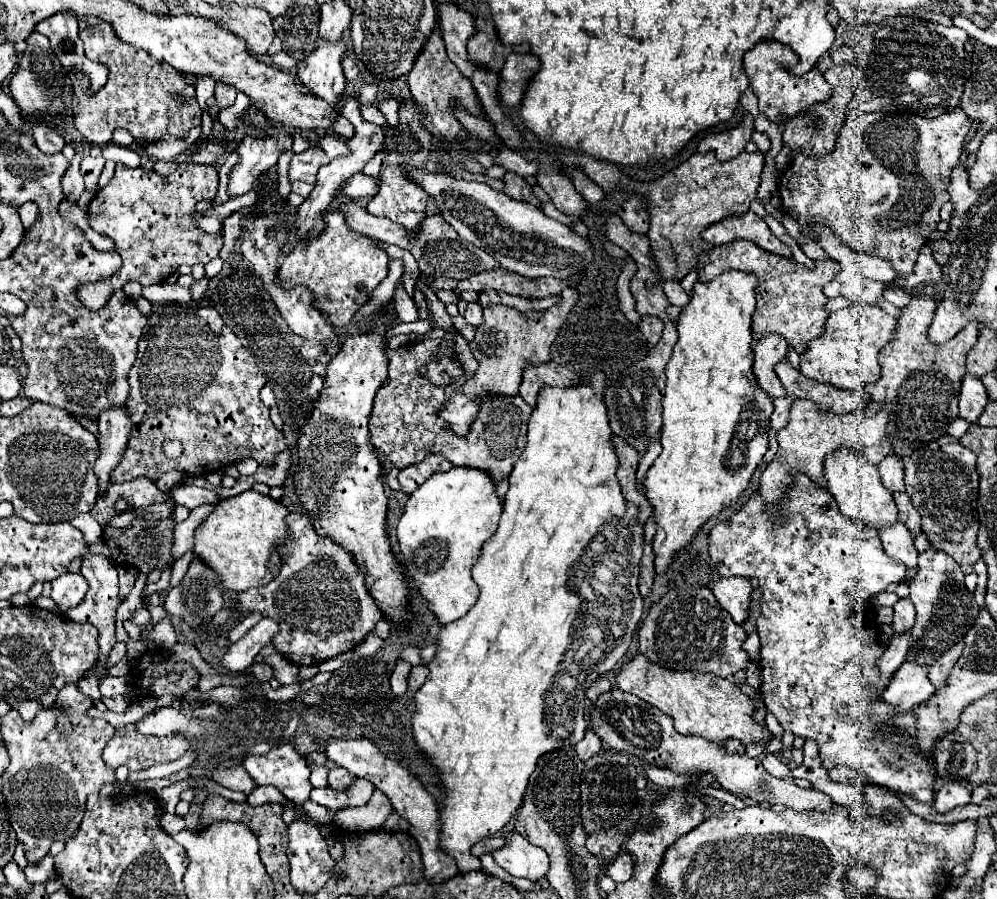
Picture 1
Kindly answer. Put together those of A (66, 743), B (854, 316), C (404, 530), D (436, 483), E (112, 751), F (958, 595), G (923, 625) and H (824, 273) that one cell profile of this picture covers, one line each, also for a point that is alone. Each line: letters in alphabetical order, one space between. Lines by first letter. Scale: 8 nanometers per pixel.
A
B
C D
E
F G
H

